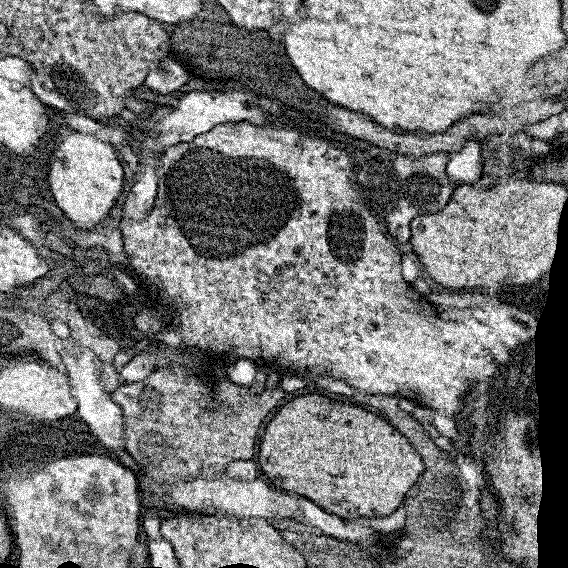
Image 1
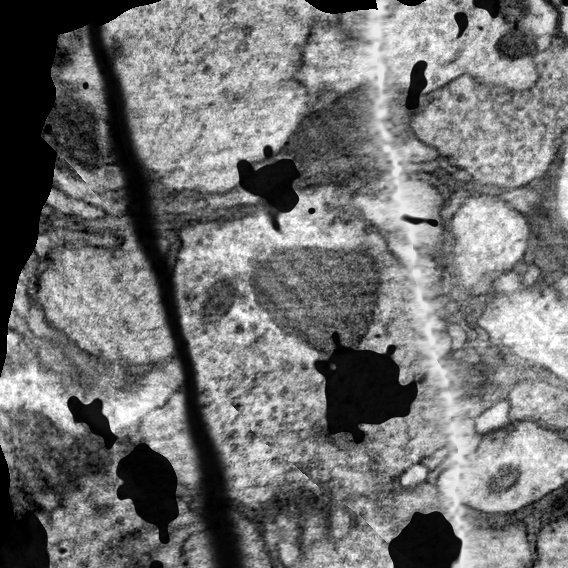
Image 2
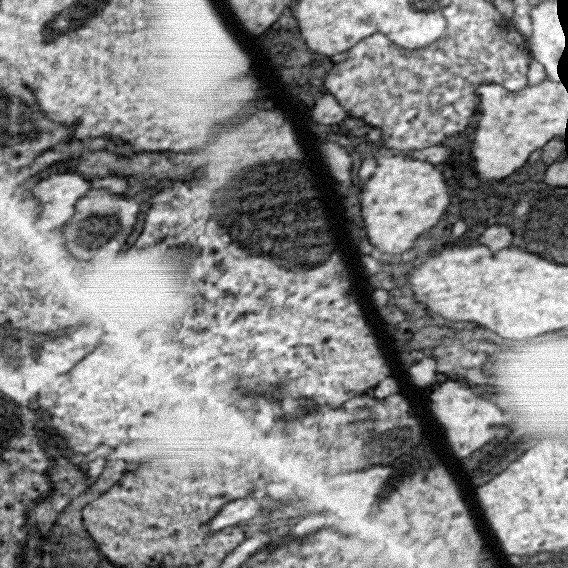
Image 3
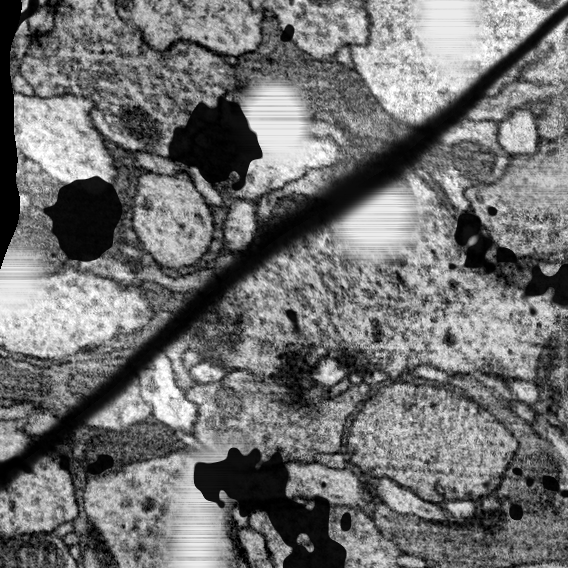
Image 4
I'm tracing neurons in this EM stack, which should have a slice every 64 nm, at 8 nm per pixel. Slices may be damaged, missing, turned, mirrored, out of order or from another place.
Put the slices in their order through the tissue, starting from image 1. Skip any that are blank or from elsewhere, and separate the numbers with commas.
1, 4, 3, 2

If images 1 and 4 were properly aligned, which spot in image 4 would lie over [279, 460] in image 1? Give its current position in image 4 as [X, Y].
[368, 450]

